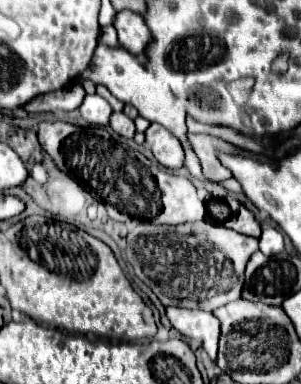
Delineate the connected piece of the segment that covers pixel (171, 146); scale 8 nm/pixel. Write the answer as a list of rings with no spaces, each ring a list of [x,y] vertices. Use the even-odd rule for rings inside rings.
[[[152,123],[146,129],[146,143],[150,145],[150,151],[154,157],[168,169],[180,169],[184,163],[184,149],[180,141],[162,125]]]

